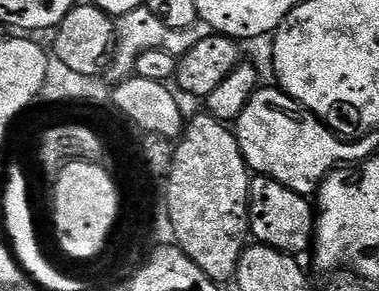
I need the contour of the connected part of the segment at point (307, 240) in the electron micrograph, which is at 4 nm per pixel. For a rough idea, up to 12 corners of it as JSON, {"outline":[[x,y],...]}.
{"outline":[[255,175],[249,232],[292,257],[312,246],[313,203]]}

